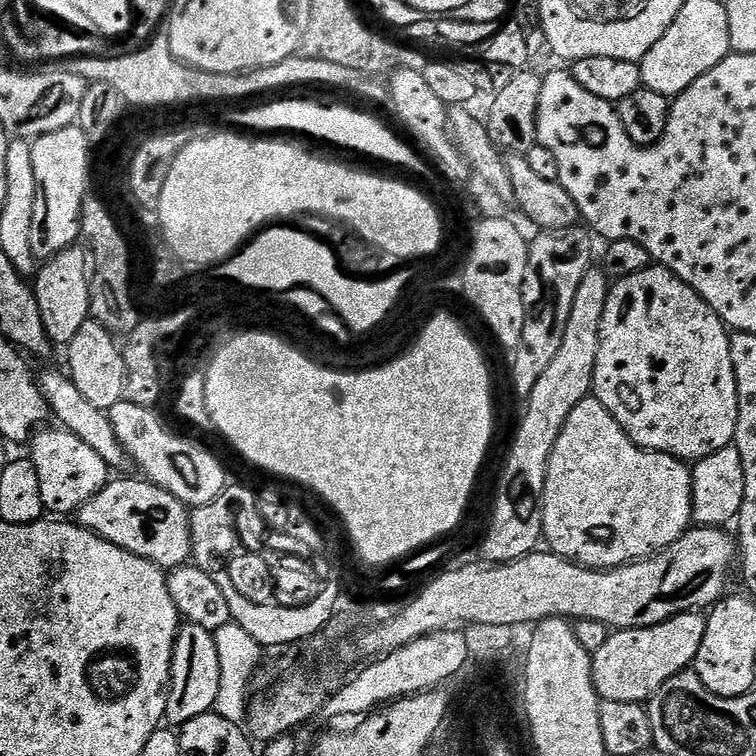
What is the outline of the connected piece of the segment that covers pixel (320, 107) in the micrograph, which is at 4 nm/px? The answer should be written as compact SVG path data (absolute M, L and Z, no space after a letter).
M276 100L261 108L248 108L241 112L226 110L226 118L237 120L238 117L240 122L252 126L274 126L286 134L301 132L304 136L313 136L316 140L325 140L328 144L337 144L340 148L349 148L352 152L361 152L364 156L373 156L376 160L385 160L400 168L409 168L412 172L420 168L420 160L416 157L417 149L411 143L403 144L382 121L375 120L370 113L359 112L356 108L343 108L340 104L319 104L316 100Z

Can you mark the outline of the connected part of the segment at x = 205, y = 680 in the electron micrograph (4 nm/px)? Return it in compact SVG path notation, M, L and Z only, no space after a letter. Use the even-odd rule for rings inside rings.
M185 623L176 633L176 645L172 651L172 678L168 682L168 701L164 719L169 725L179 726L206 714L216 707L218 682L222 673L218 670L218 646L213 633L197 624Z

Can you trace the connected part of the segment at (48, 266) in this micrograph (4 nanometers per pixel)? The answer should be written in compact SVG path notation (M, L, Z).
M67 248L43 261L34 276L34 291L38 310L42 314L42 326L46 326L48 339L56 346L67 346L90 318L90 256L81 248Z

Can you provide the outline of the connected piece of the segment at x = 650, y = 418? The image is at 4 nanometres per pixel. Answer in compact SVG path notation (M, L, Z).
M649 266L637 273L617 279L608 289L606 311L602 313L600 341L598 342L598 362L594 362L594 378L591 395L595 396L610 414L614 414L614 422L626 430L626 434L639 448L647 448L649 452L665 452L678 460L695 462L714 454L718 450L729 447L736 439L738 426L738 390L734 378L734 362L730 362L730 332L723 320L714 314L710 305L682 278L675 276L668 268Z

